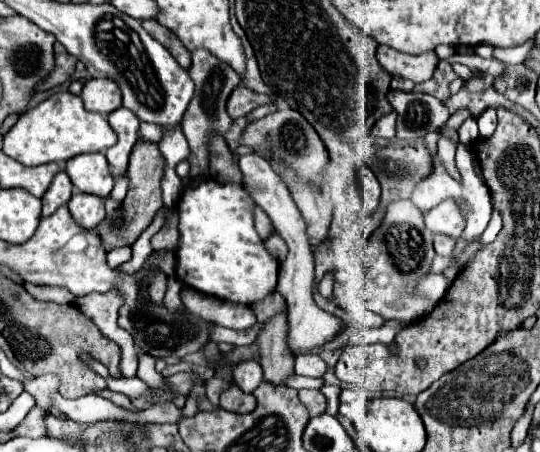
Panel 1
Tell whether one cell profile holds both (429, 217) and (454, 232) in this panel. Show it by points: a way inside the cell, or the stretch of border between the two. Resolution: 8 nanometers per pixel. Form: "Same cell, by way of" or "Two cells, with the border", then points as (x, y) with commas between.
Same cell, by way of (442, 224)

